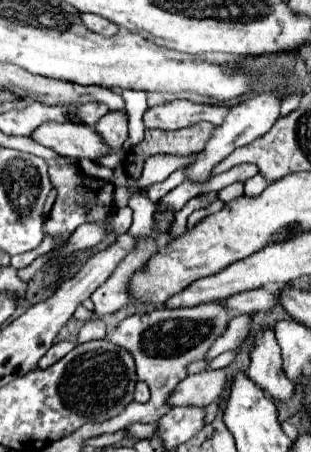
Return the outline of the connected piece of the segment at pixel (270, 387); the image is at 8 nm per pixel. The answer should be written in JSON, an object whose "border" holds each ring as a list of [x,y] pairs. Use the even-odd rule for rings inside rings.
{"border":[[[265,328],[255,336],[249,358],[251,358],[251,364],[249,364],[247,376],[251,376],[251,380],[255,380],[273,400],[289,400],[293,396],[293,382],[283,374],[281,348],[279,348],[279,344],[275,340],[275,332],[271,328]]]}

